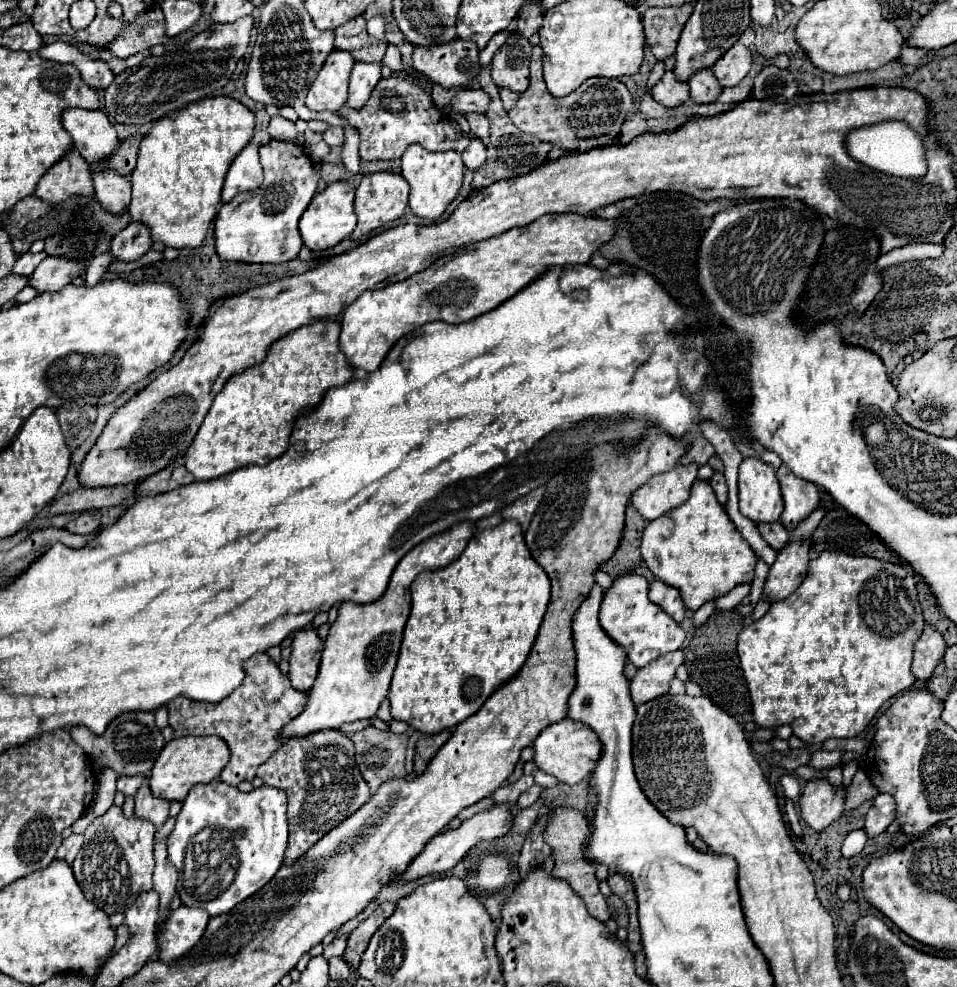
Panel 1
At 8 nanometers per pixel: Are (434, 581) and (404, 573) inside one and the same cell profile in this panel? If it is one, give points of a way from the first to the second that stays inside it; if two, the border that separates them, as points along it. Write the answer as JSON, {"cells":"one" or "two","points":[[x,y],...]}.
{"cells":"two","points":[[399,654],[404,629],[410,614],[411,584],[422,573],[446,568],[451,562],[454,562],[467,547],[469,540],[474,534]]}

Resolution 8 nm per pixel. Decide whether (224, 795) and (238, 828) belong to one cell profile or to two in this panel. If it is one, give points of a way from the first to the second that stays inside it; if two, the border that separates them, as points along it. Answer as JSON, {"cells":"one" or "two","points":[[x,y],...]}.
{"cells":"one","points":[[221,816]]}

